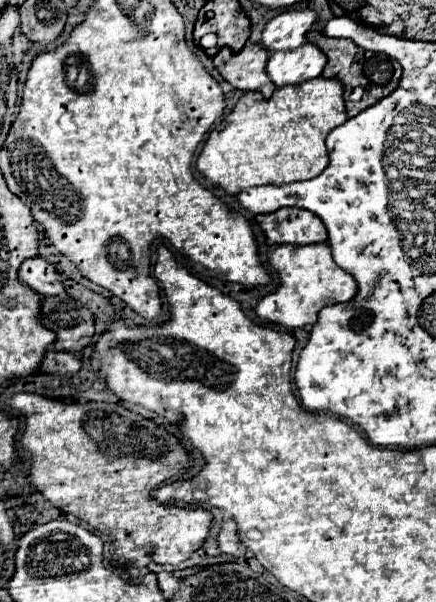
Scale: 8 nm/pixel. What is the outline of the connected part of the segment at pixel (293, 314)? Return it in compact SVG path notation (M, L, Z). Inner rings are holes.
M329 244L277 246L269 254L269 266L277 272L279 286L257 302L255 312L259 318L275 324L283 324L287 328L303 328L303 326L315 324L317 312L323 306L329 306L335 302L349 302L357 292L355 278L335 264Z

